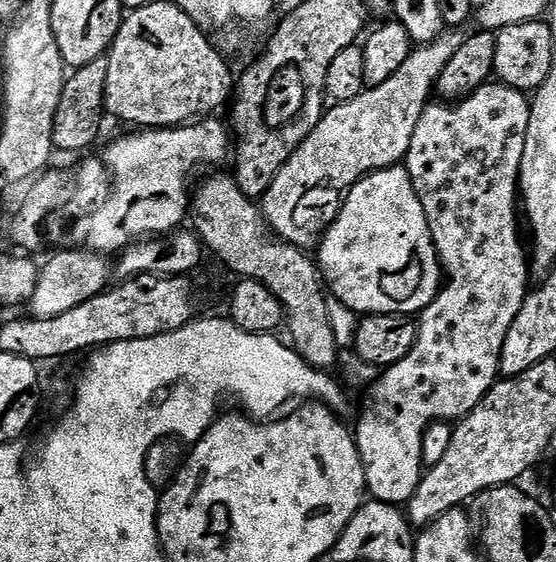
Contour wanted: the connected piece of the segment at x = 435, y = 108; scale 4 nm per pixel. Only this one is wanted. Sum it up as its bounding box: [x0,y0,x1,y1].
[354,82,532,506]

